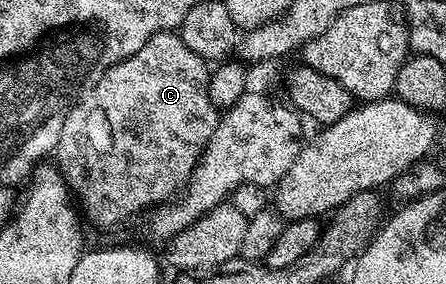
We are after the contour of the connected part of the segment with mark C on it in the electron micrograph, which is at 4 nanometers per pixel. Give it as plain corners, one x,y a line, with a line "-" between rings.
161,31
158,35
151,36
147,41
147,45
143,45
143,49
139,49
139,53
135,53
131,57
127,57
123,61
108,67
91,84
88,90
70,106
65,118
61,120
61,132
59,133
59,141
55,152
55,166
65,179
70,192
75,196
76,202
79,204
86,220
89,218
97,227
117,227
120,223
125,223
128,219
135,218
140,211
146,210
145,212
148,212
150,209
156,209
170,202
170,200
180,196
181,192
185,190
185,185
189,182
194,169
197,168
197,164
201,162
201,155
205,152
205,146
211,141
211,133
215,133
219,122
219,109
209,96
210,70
210,64
206,60
200,59
181,40
180,34
172,31

